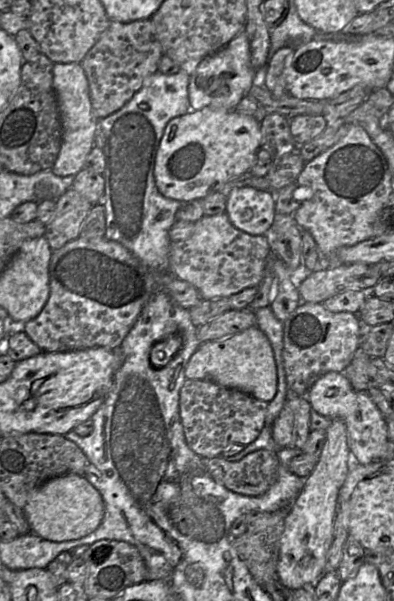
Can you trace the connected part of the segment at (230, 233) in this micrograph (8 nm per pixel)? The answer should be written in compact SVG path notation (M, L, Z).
M226 212L204 215L194 222L194 230L187 239L172 242L169 273L192 284L203 299L229 297L245 288L258 287L270 255L265 235L251 235L236 228Z

